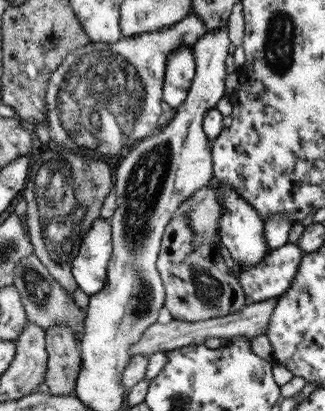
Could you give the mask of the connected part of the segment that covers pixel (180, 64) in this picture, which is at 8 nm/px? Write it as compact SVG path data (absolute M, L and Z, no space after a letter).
M182 45L172 55L168 55L164 69L163 100L175 111L186 99L196 75L192 45Z

